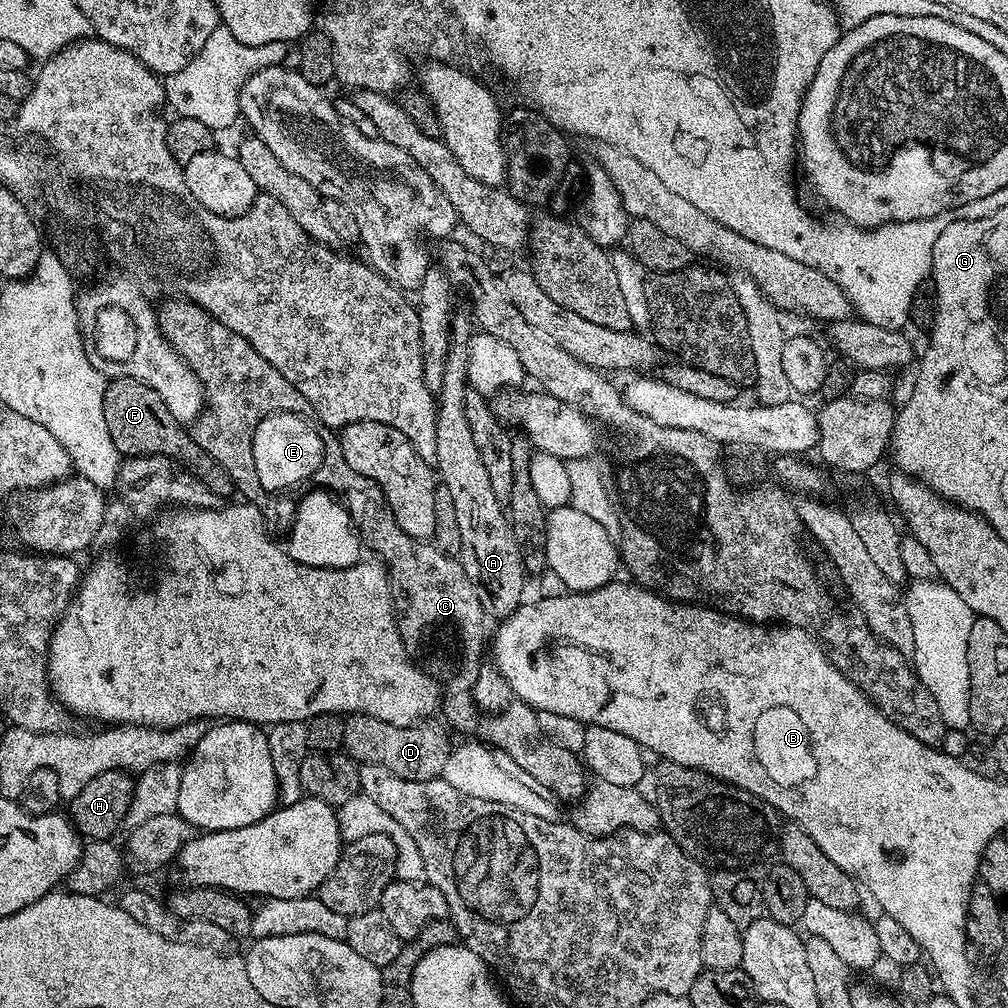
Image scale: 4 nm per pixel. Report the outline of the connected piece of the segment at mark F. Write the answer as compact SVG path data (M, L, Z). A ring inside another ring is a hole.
M118 376L109 379L104 385L104 413L106 414L106 430L110 438L114 438L114 446L121 457L130 456L169 456L178 464L183 464L192 475L221 498L233 495L232 479L198 442L194 442L191 431L176 421L174 414L166 410L166 402L158 398L150 386L138 382L129 376Z

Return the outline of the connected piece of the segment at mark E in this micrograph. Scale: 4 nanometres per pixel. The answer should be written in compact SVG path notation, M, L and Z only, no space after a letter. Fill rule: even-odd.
M274 412L266 418L260 420L255 428L253 436L252 454L254 458L254 468L258 474L259 483L268 492L284 492L288 487L294 486L304 480L309 481L317 472L323 458L322 434L318 434L315 428L304 416L294 415L292 412Z

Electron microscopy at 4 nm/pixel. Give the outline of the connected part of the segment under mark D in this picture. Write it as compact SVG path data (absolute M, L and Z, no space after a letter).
M352 714L344 722L343 751L358 765L386 766L398 778L407 780L434 780L443 773L450 751L448 736L440 728L431 728L431 723L421 722L406 726L390 726L382 718L370 718Z

